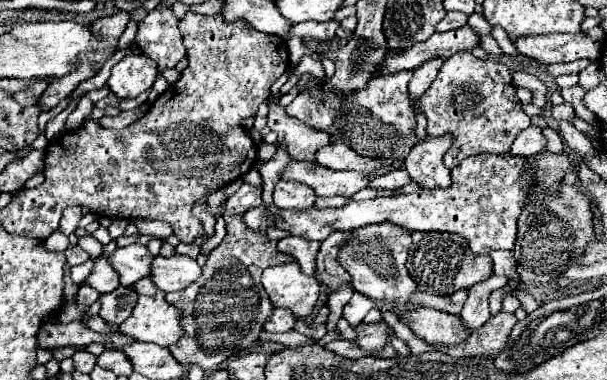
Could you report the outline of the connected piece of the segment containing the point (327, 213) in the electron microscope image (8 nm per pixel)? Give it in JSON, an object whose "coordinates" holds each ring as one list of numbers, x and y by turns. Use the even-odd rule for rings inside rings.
{"coordinates":[[544,151,530,157,480,153,464,159,452,169,452,185,448,189,374,197,358,203,350,201,340,209,310,207,308,211,286,211,278,207,258,207,250,209,244,215,244,223,254,231,266,231,268,225,276,225,304,239,324,241,332,231,352,231,368,223,382,223,388,219,410,231,456,233,470,243,470,251,474,255,490,255,496,249,514,249,518,217,530,201,530,195,560,195,560,185,568,173,578,173,578,167,566,151,562,151,560,155]]}

